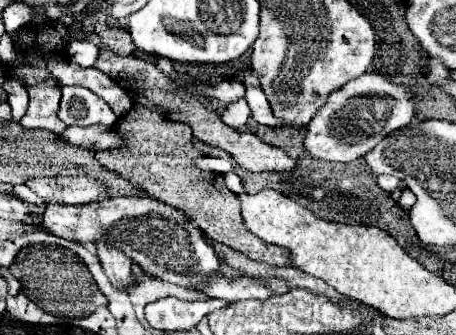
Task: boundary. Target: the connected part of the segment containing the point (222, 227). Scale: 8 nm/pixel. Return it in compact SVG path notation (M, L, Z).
M136 104L126 116L118 120L116 130L128 140L128 146L112 152L96 152L96 158L106 170L124 176L158 200L164 200L176 208L184 208L184 212L192 216L194 224L212 240L222 242L252 260L272 266L290 266L288 248L266 244L244 228L238 196L226 188L224 176L200 172L196 166L192 166L192 160L202 154L192 146L192 130L186 124L166 120L142 104Z

